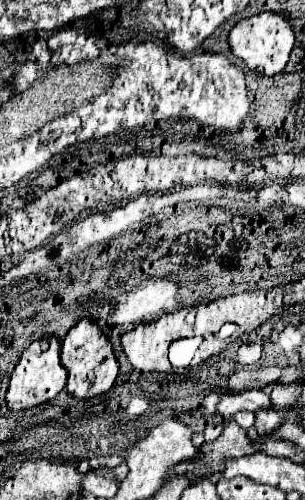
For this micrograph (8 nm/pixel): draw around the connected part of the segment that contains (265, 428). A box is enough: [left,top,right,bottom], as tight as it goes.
[256,411,284,437]

